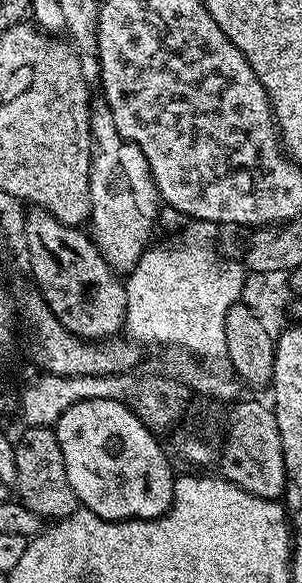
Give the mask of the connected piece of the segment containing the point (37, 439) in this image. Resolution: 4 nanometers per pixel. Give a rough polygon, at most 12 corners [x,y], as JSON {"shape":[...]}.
{"shape":[[53,428],[17,437],[17,499],[46,522],[79,508]]}

